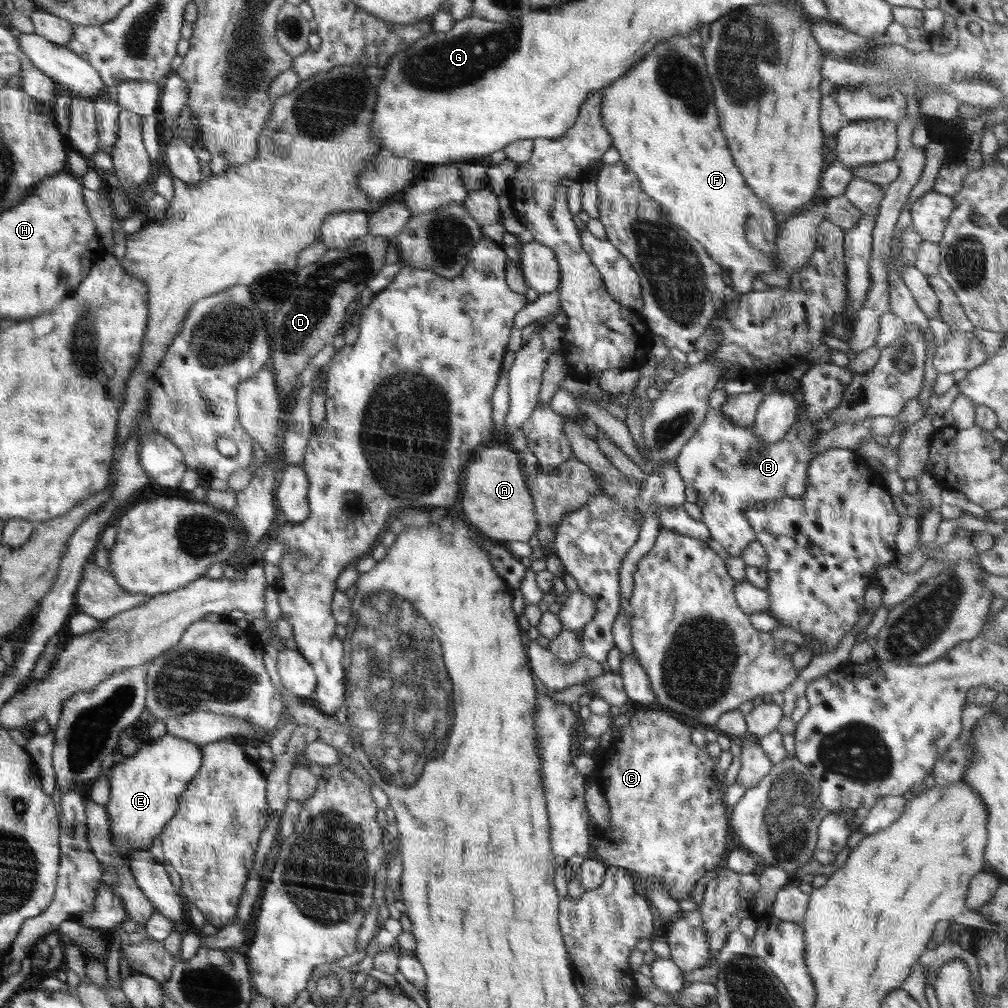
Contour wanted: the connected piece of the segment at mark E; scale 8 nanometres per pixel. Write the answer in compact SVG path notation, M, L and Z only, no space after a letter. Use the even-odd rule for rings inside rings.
M166 733L143 744L132 756L125 757L112 766L110 779L110 800L105 807L110 818L110 828L115 847L127 862L127 856L136 851L148 851L152 840L165 830L168 821L176 814L179 796L186 790L188 783L201 767L201 746Z

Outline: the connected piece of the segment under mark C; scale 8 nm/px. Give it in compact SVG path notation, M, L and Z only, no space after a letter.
M654 707L648 709L646 712L637 712L631 716L631 721L622 728L618 729L618 736L613 736L610 745L603 749L603 757L595 762L595 771L597 777L594 777L598 788L606 797L610 810L610 825L603 830L599 828L599 832L592 834L591 845L594 846L594 852L598 856L598 861L602 861L605 865L616 866L628 869L635 875L635 879L639 888L647 888L651 882L657 882L669 893L669 895L676 901L684 899L691 899L692 892L696 886L696 882L706 874L709 870L717 868L724 863L722 854L726 852L726 836L728 836L728 816L730 815L730 808L725 804L725 793L721 791L723 786L724 775L716 771L717 762L708 755L706 747L692 743L692 728L681 723L678 719L665 712L661 707Z

